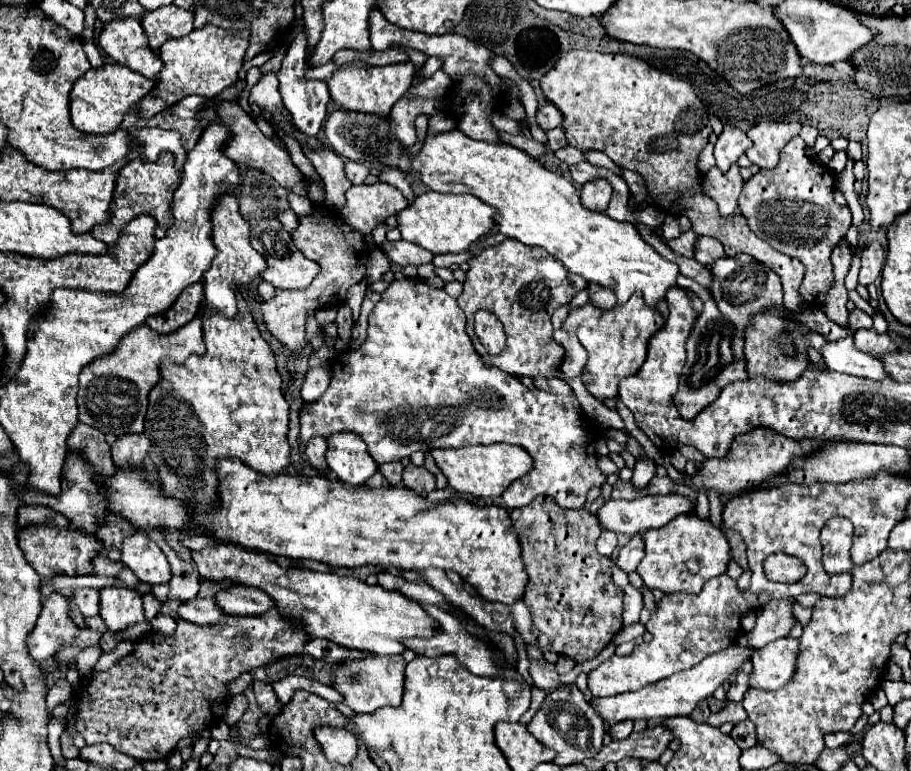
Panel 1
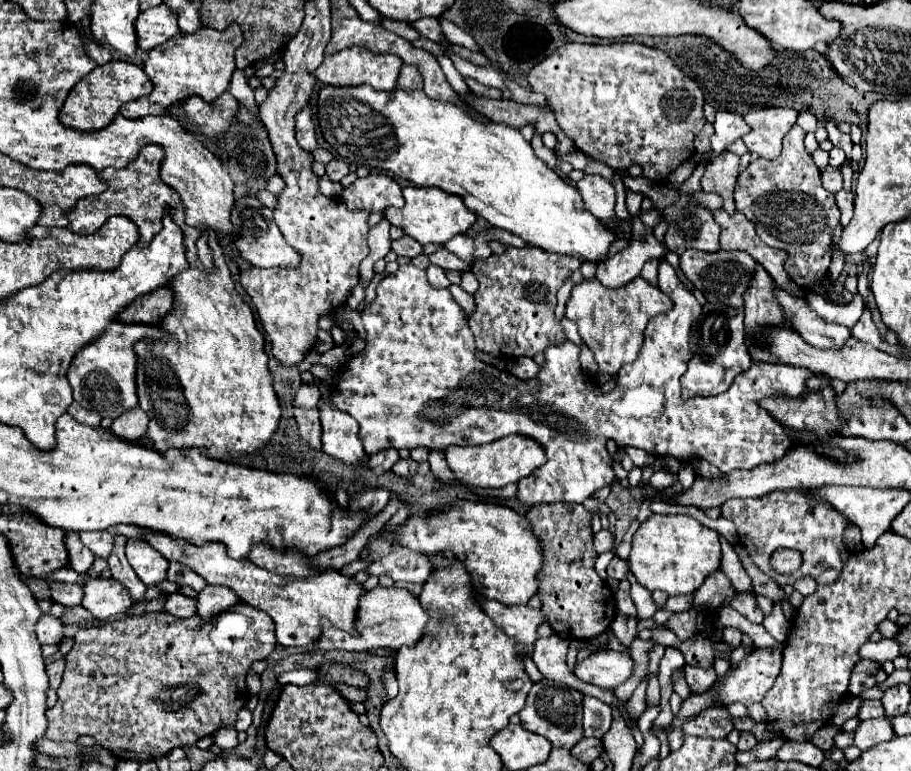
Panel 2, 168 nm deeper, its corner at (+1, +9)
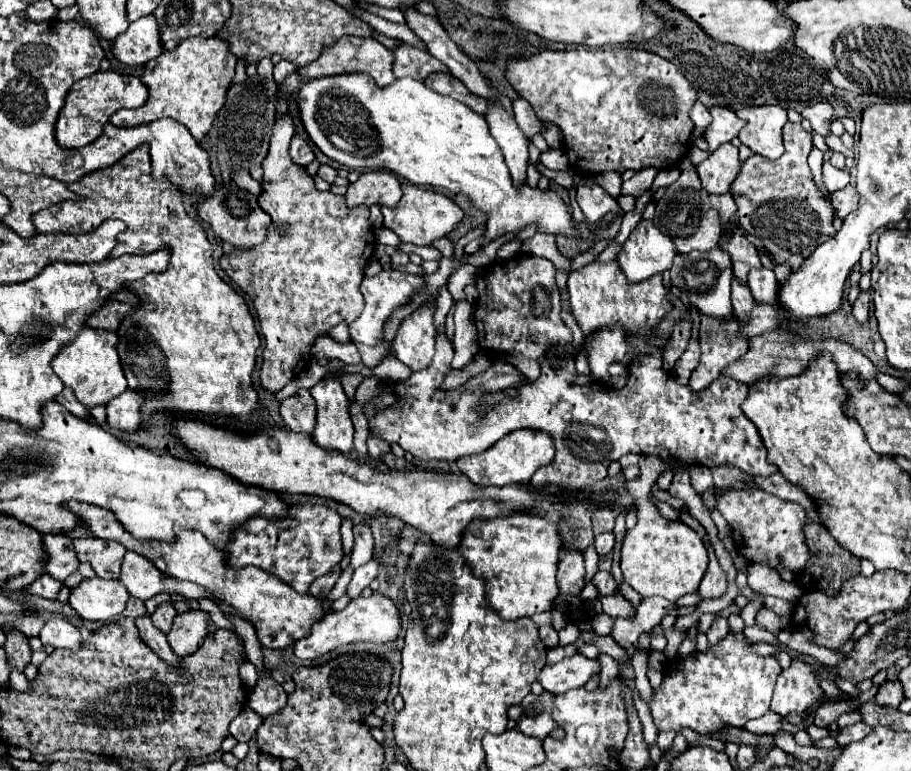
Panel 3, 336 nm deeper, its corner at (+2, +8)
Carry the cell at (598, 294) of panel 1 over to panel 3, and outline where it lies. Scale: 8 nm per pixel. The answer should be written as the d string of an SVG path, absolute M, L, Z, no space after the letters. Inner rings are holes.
M640 220L630 232L628 240L622 244L616 262L624 272L626 280L640 282L668 270L674 256L676 250L672 240L664 236L652 224L652 220Z

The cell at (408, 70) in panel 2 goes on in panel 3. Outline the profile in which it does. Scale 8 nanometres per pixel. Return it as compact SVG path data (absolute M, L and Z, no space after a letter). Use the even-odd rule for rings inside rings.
M402 44L400 48L394 50L394 76L396 78L414 78L418 82L424 82L430 74L434 72L450 72L446 70L446 64L430 56L428 52Z

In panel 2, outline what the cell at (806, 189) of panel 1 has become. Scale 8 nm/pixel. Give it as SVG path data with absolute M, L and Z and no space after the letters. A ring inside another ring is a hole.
M793 125L785 137L783 153L773 161L755 159L749 163L737 179L735 205L753 225L757 235L769 247L783 249L787 253L785 271L799 285L809 287L829 269L827 247L833 241L833 229L839 223L839 209L835 195L825 191L821 175L813 157L803 147L805 131Z

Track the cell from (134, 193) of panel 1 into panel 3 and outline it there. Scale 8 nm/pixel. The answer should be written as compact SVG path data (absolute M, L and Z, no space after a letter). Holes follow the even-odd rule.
M146 144L126 154L114 166L96 170L84 176L80 182L70 184L74 192L82 194L80 202L60 202L42 212L36 212L34 226L38 232L62 232L82 234L96 229L106 219L126 222L126 232L118 236L114 254L148 254L164 244L172 248L170 266L160 274L148 274L144 280L126 284L134 290L142 304L134 316L126 316L118 328L122 338L118 346L120 362L128 380L128 388L138 392L146 402L154 402L152 408L168 408L178 414L236 414L242 420L250 420L258 408L258 392L252 384L252 372L256 366L256 350L260 336L254 326L254 318L244 298L226 284L214 270L212 246L204 228L192 220L182 204L182 196L168 180L154 180L150 168L150 154Z

